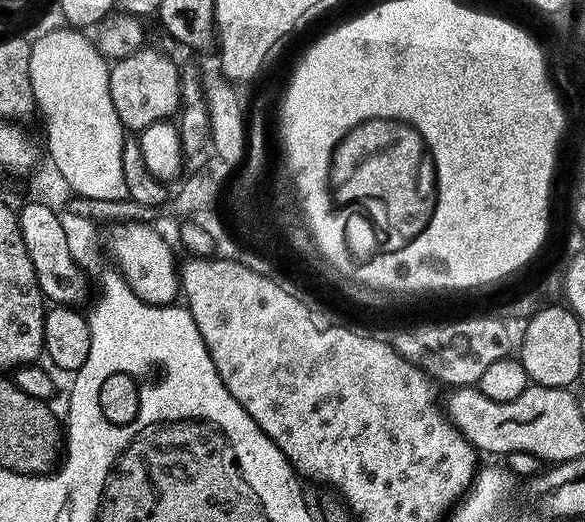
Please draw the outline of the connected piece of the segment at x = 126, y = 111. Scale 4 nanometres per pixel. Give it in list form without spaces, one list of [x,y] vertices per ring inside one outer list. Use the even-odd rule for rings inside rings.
[[[143,48],[127,58],[119,58],[110,67],[110,95],[127,131],[140,132],[148,124],[173,119],[179,113],[180,70],[157,49]]]

